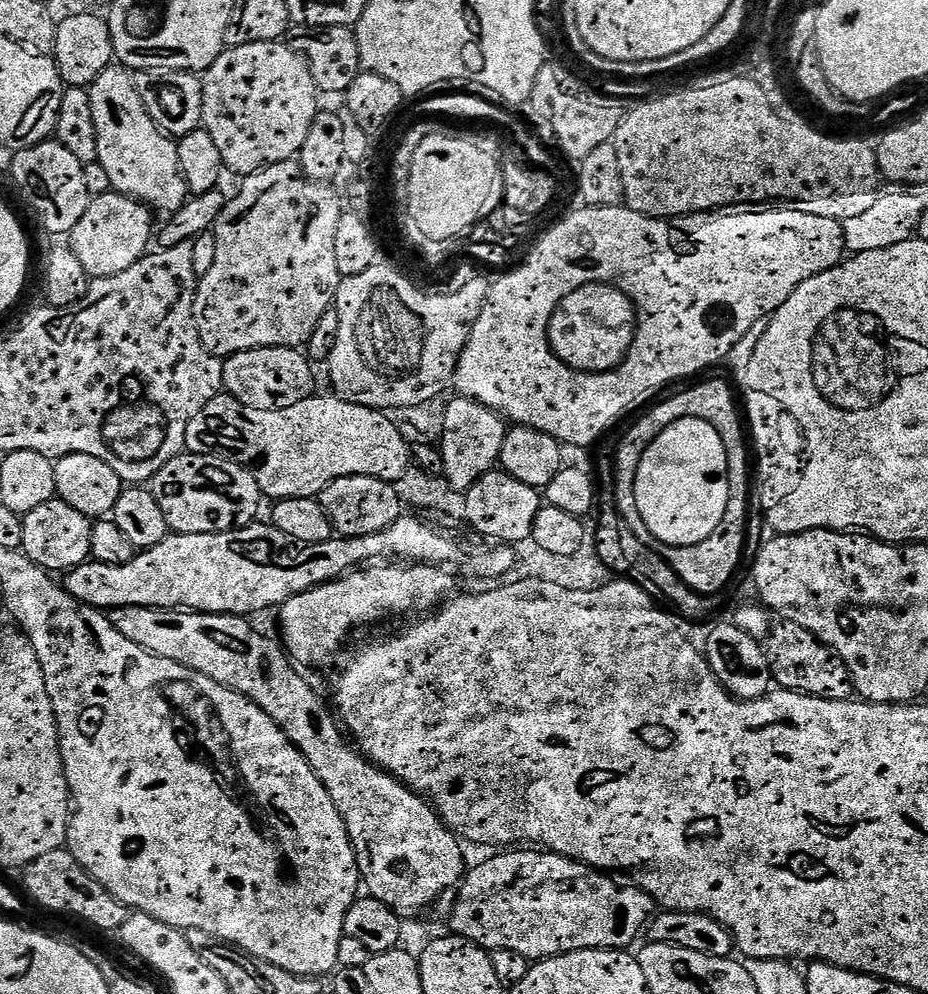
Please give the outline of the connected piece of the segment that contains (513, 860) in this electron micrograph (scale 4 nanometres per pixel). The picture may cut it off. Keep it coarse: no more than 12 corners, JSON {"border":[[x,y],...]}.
{"border":[[556,852],[467,869],[451,931],[535,962],[624,950],[635,883]]}

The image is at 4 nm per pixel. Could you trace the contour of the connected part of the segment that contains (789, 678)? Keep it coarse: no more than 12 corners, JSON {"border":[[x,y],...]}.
{"border":[[792,620],[771,629],[766,651],[781,689],[851,700],[844,659]]}

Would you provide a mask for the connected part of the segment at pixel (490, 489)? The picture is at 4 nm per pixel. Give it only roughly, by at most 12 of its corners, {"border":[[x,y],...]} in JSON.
{"border":[[503,470],[466,495],[467,523],[489,541],[531,541],[535,488]]}

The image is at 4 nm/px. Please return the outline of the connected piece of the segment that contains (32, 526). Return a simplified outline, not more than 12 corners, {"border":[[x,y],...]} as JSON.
{"border":[[53,498],[23,513],[22,551],[64,574],[89,563],[93,521]]}

